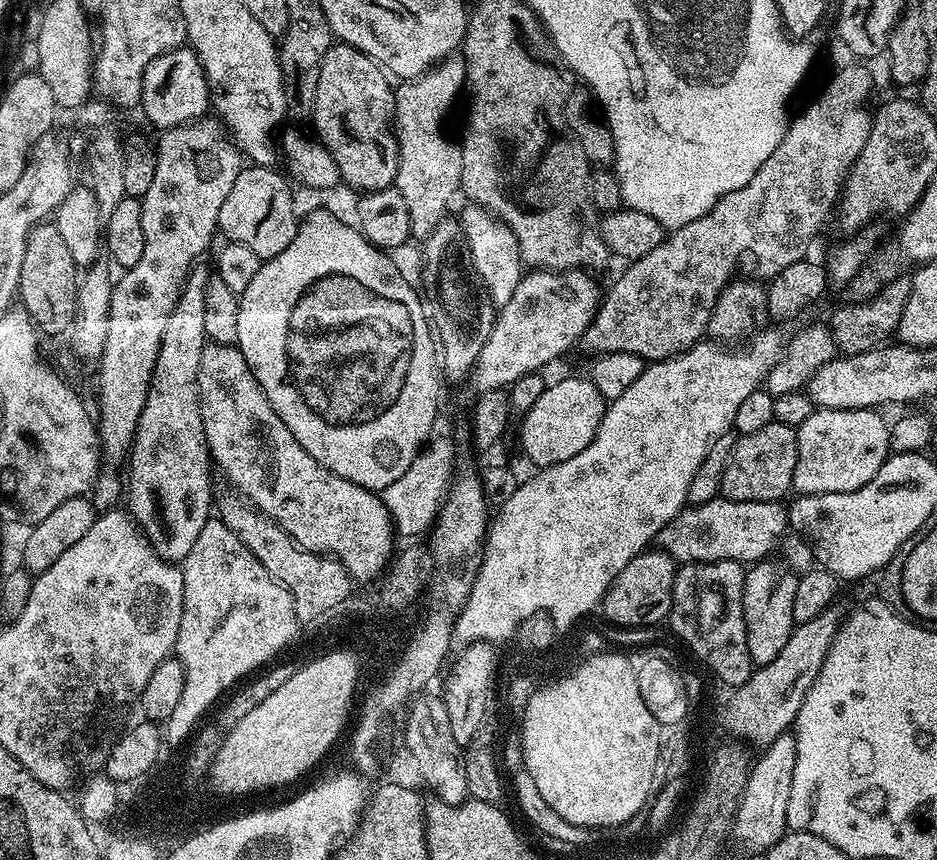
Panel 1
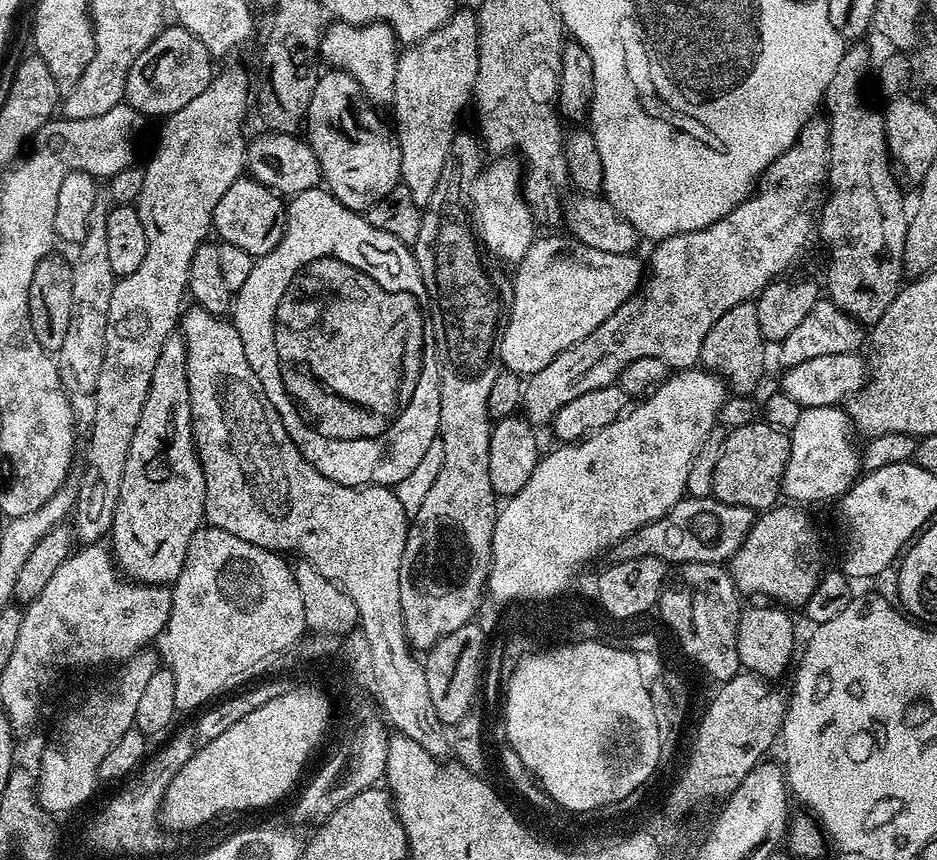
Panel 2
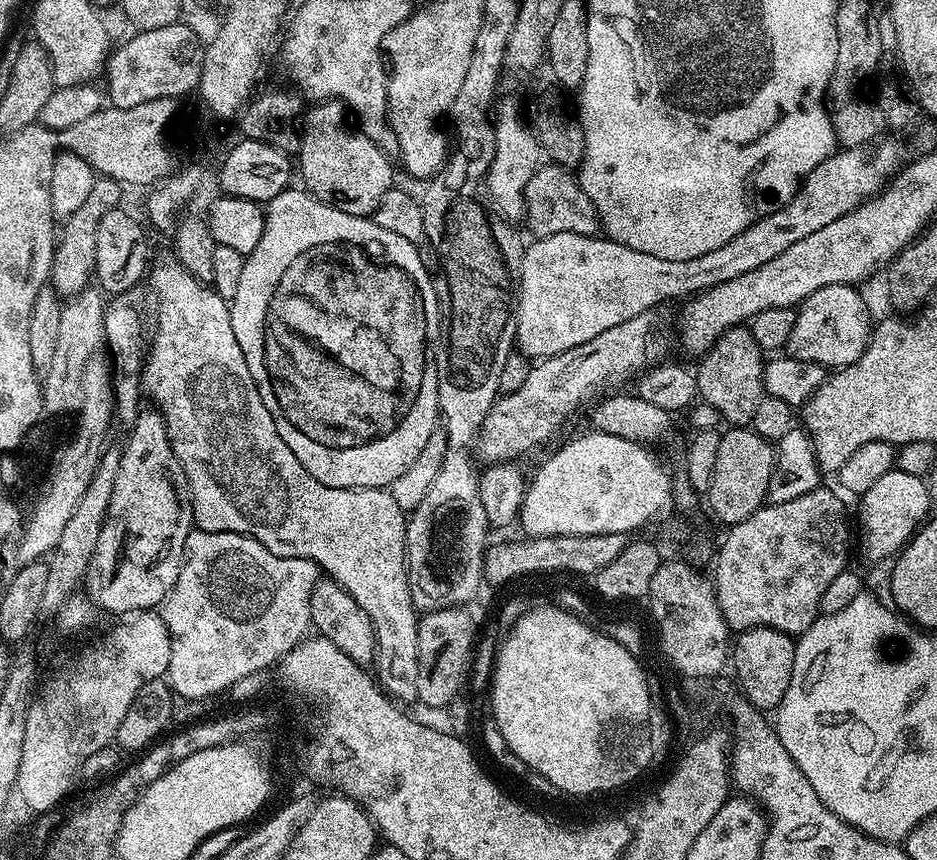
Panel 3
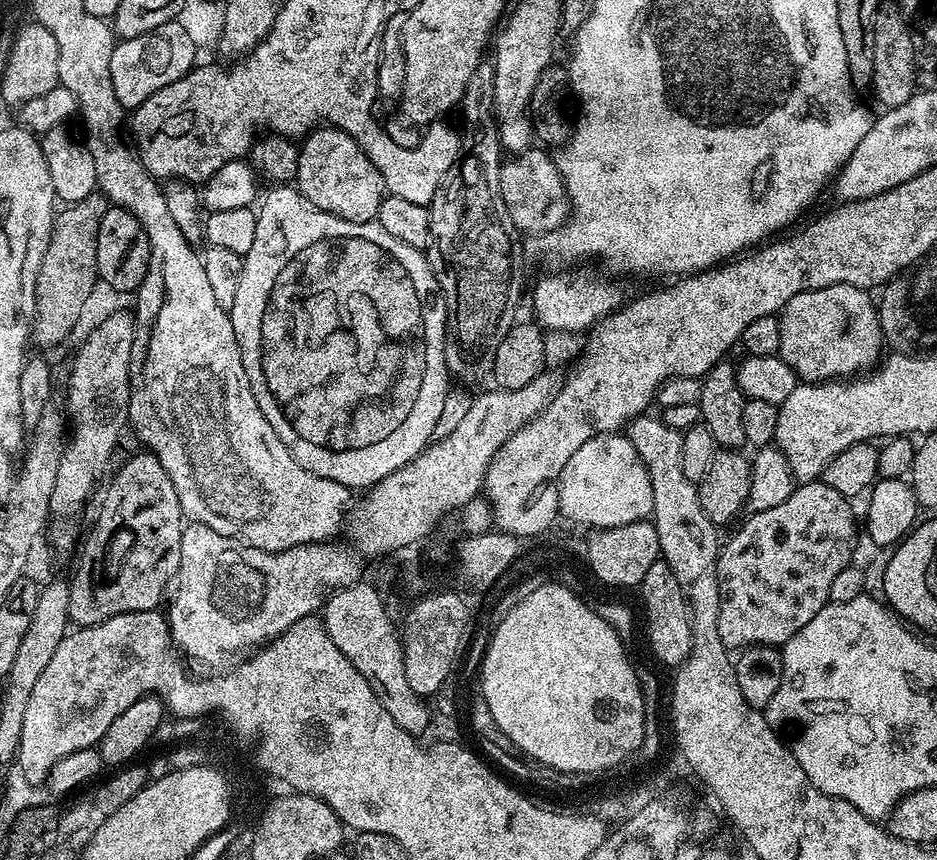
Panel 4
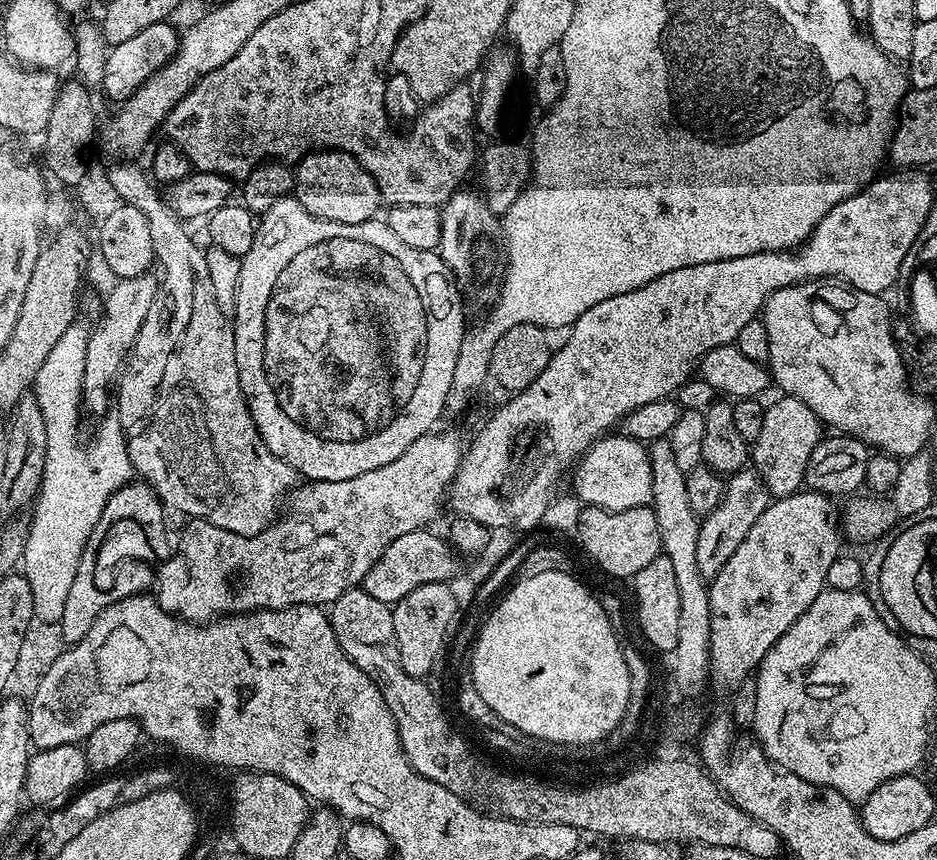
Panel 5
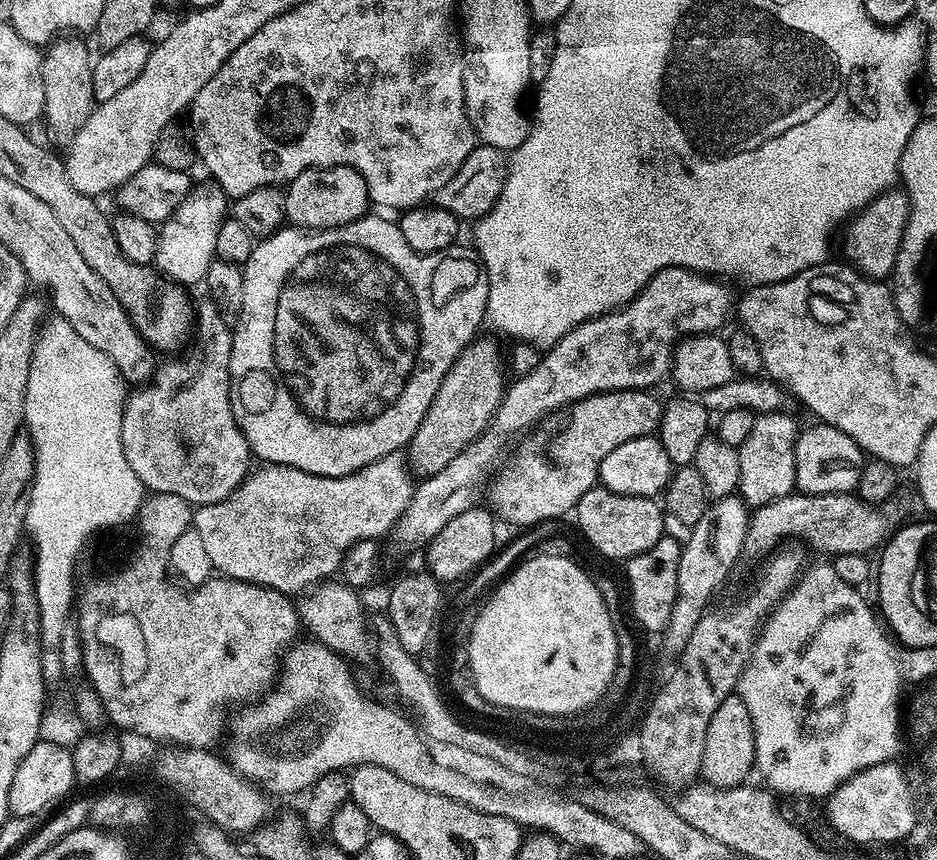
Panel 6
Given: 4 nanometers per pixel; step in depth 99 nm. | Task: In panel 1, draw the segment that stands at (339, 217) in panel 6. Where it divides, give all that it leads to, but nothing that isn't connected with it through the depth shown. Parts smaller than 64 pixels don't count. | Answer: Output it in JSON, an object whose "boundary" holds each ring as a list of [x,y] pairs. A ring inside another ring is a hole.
{"boundary":[[[332,43],[320,63],[318,94],[314,94],[310,123],[316,127],[315,135],[330,150],[334,162],[338,162],[341,181],[357,188],[357,193],[395,185],[398,170],[395,119],[394,84],[384,69],[362,50]]]}

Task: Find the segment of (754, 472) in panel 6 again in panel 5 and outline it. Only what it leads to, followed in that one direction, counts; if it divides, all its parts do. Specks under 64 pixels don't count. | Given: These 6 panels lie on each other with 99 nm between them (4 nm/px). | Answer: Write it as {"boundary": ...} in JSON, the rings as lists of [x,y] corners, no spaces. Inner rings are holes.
{"boundary":[[[781,395],[779,399],[765,407],[762,431],[750,445],[751,467],[760,475],[768,488],[769,497],[772,498],[789,496],[801,491],[810,456],[822,439],[821,422],[814,410],[806,406],[806,402],[798,402],[798,398],[786,395]]]}

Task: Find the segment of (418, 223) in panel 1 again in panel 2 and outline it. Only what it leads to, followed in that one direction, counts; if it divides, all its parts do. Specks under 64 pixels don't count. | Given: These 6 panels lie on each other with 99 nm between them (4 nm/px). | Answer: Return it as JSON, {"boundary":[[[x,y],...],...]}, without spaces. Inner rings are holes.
{"boundary":[[[457,10],[434,34],[422,38],[416,44],[405,47],[396,57],[394,74],[394,98],[390,105],[396,111],[394,135],[400,148],[400,178],[414,194],[414,202],[428,204],[438,186],[438,178],[446,175],[448,157],[452,151],[452,137],[457,131],[456,119],[473,99],[474,82],[478,78],[478,26],[476,12]]]}

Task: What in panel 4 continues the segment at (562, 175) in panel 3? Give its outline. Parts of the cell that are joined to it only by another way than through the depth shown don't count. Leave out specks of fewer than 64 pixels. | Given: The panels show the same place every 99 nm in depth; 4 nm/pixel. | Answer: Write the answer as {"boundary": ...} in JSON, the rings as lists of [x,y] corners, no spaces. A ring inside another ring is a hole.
{"boundary":[[[533,146],[505,159],[500,165],[502,202],[506,202],[506,210],[510,210],[510,218],[514,218],[514,226],[520,233],[533,232],[536,238],[546,232],[557,232],[570,215],[568,191],[556,161],[543,151],[547,152],[543,147]]]}

